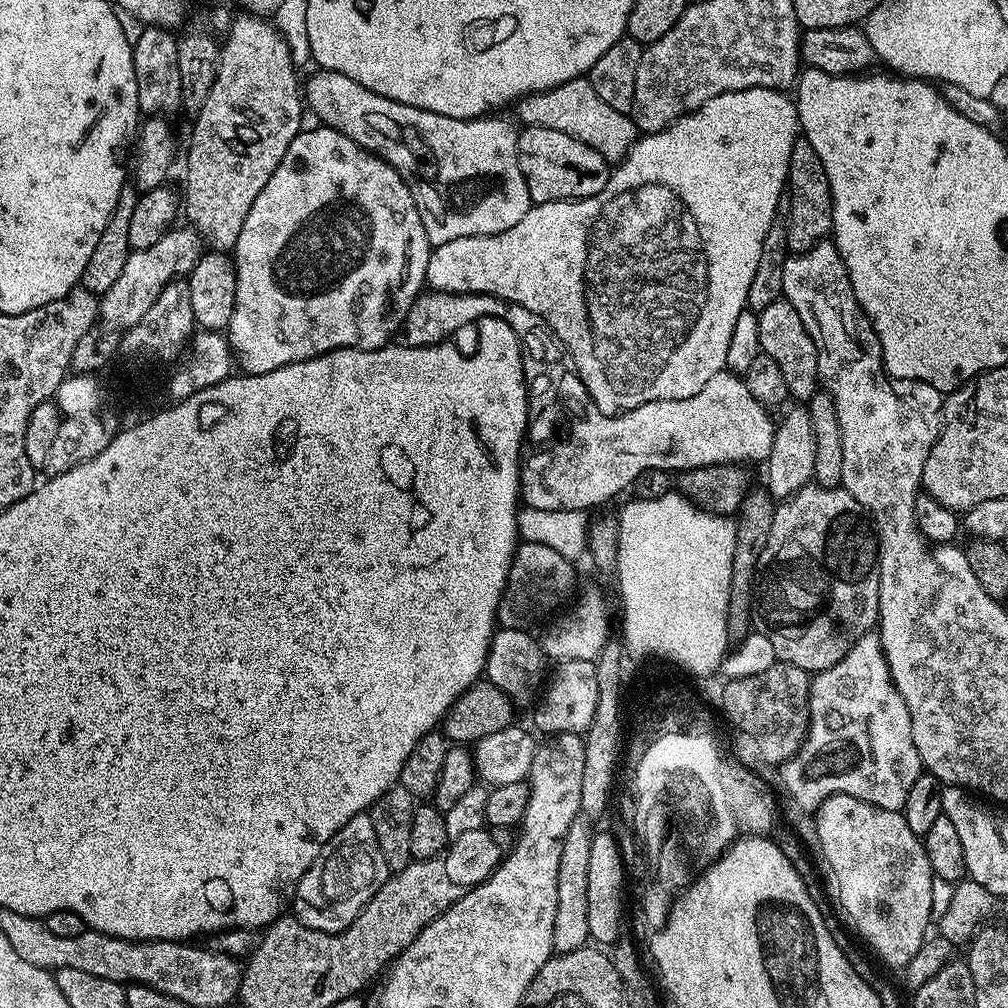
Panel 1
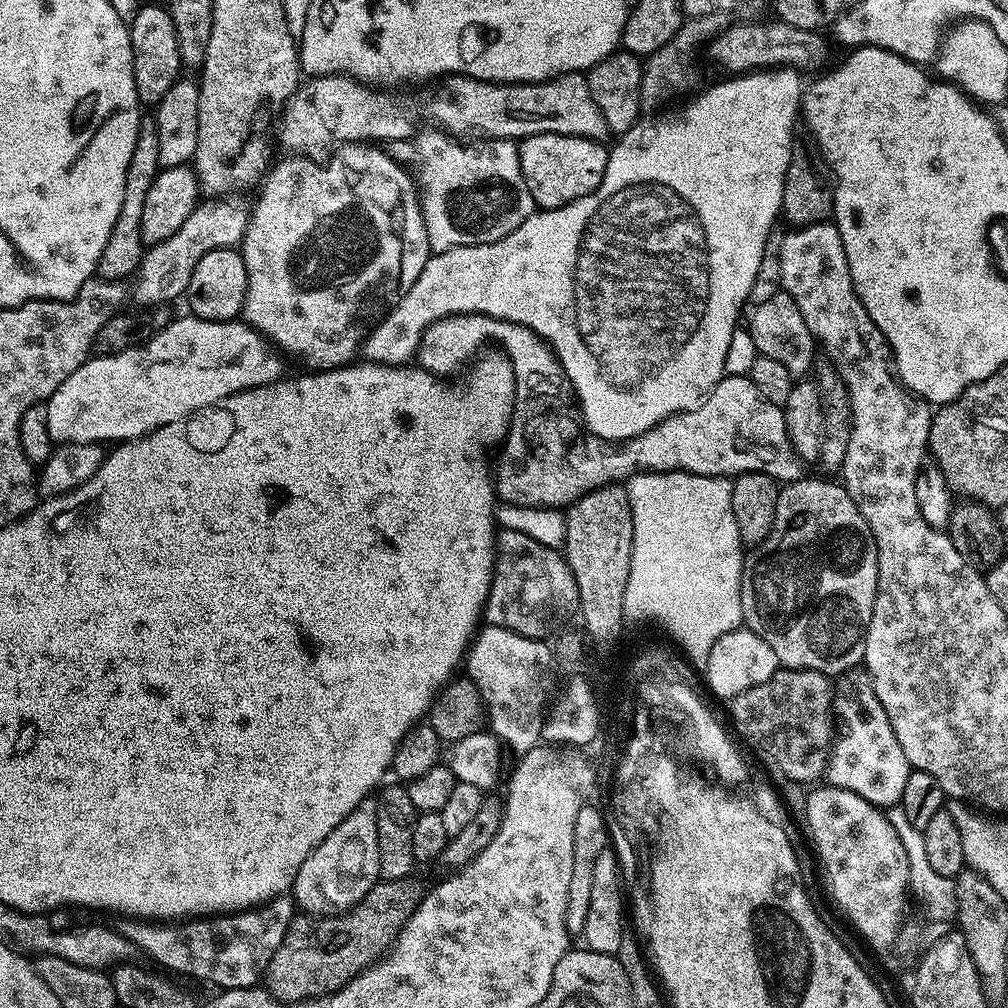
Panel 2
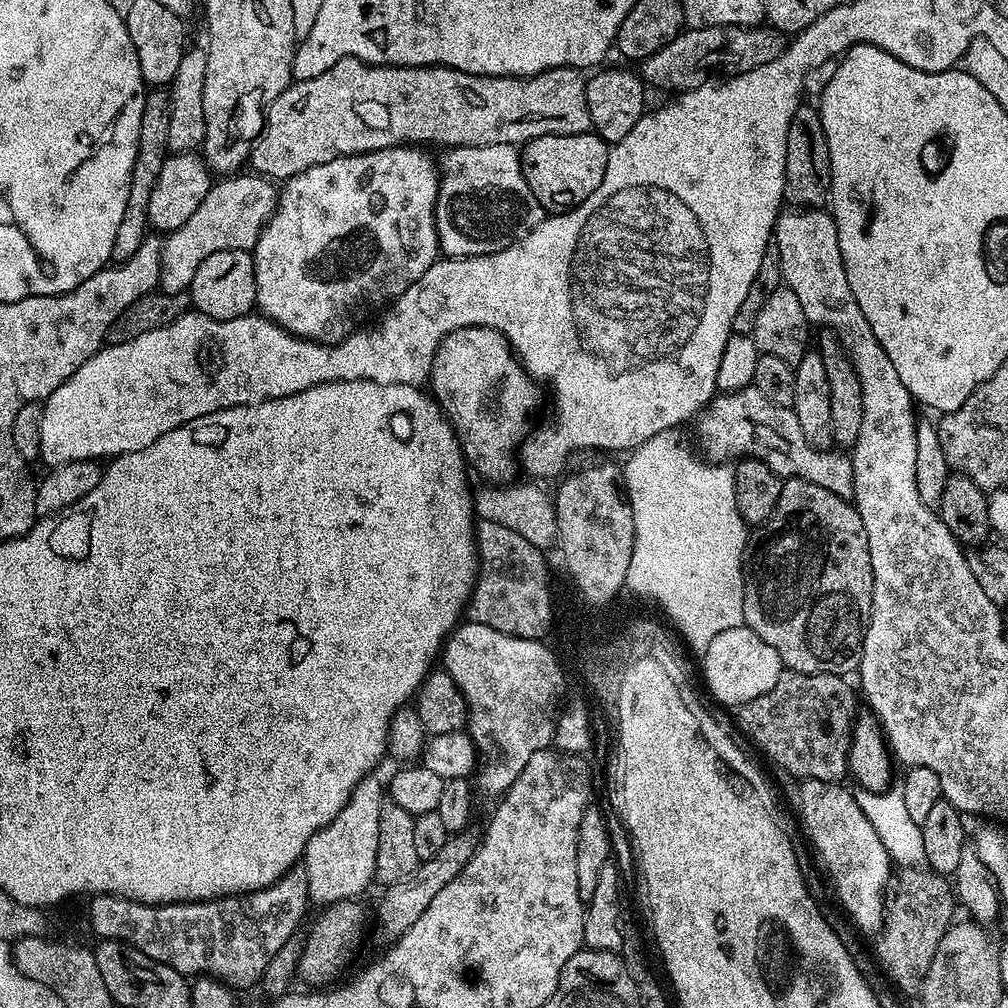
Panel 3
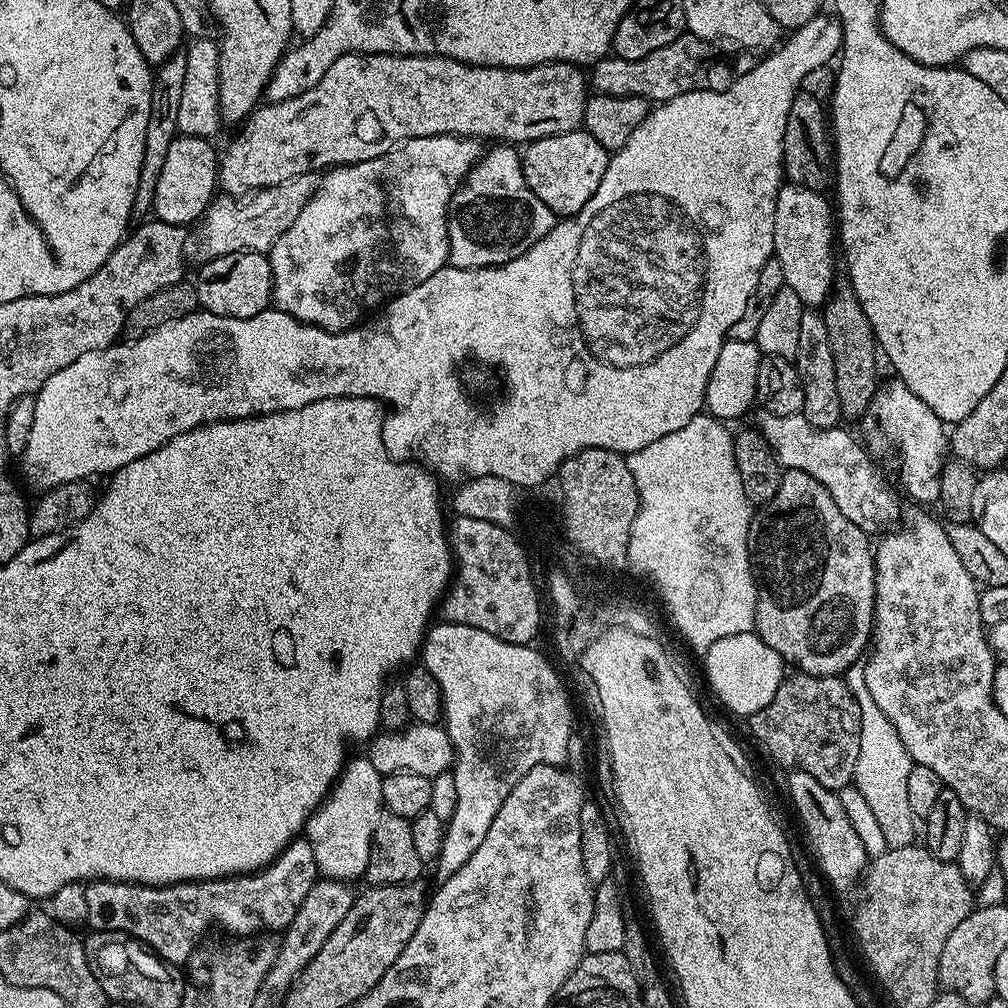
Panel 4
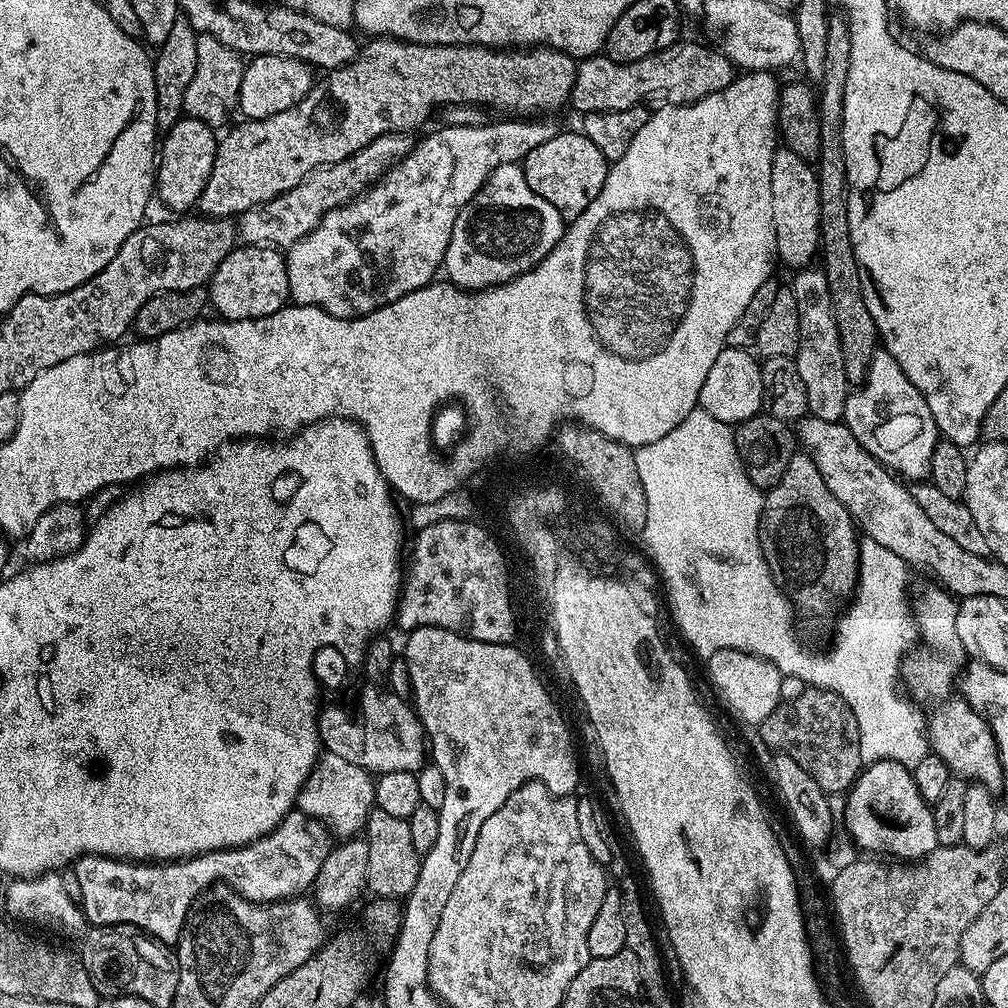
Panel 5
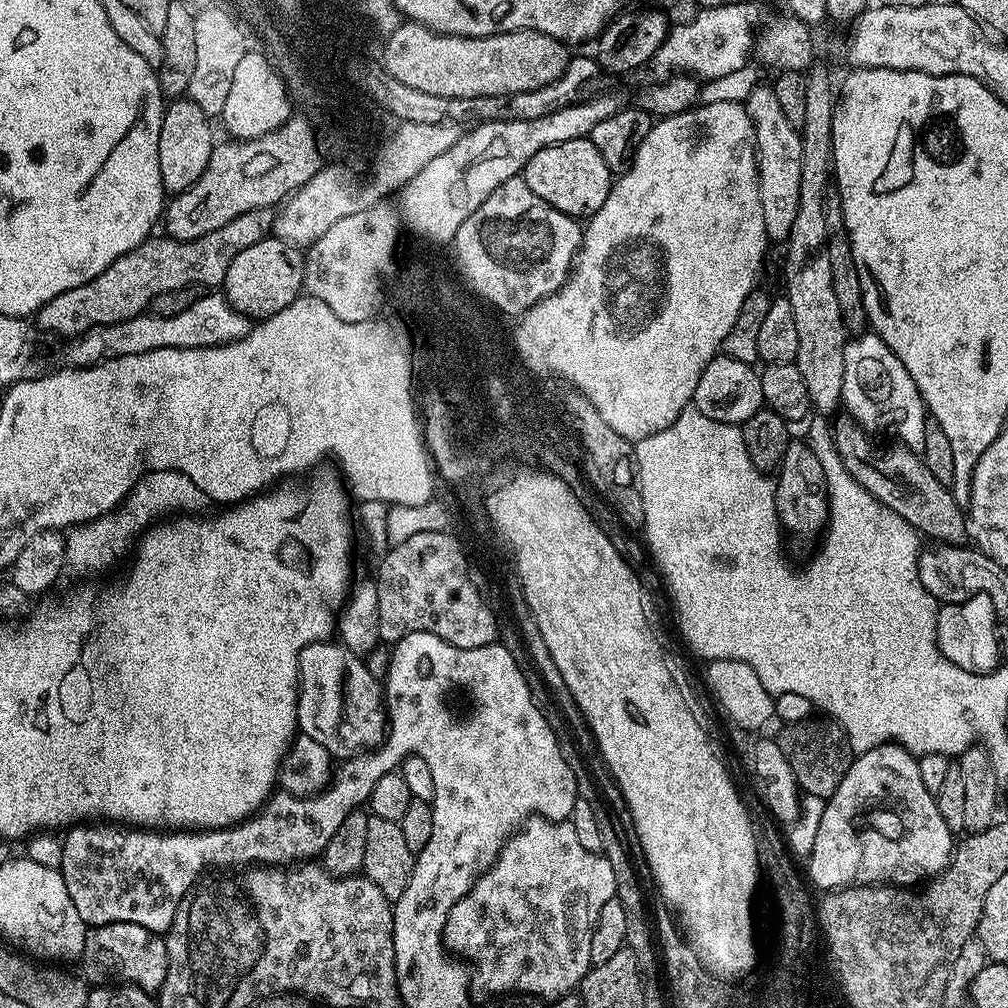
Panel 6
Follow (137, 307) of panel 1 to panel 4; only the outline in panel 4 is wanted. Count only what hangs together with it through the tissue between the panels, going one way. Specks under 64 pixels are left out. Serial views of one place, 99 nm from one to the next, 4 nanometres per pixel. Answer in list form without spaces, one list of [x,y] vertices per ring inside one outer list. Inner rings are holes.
[[[307,172],[293,180],[282,182],[277,188],[259,189],[247,198],[237,199],[227,194],[217,195],[195,225],[196,233],[193,231],[184,244],[185,257],[189,261],[203,262],[235,252],[267,254],[281,234],[290,230],[294,218],[298,218],[302,206],[306,206],[317,183],[317,177]]]

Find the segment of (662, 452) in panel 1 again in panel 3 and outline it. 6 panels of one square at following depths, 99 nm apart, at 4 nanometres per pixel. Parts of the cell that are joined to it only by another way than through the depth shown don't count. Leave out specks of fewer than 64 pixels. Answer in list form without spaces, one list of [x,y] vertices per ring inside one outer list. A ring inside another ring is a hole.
[[[456,328],[441,342],[436,356],[432,360],[431,395],[442,405],[442,411],[447,416],[449,425],[459,433],[458,439],[465,461],[471,465],[474,472],[474,467],[476,467],[477,474],[485,476],[485,481],[488,484],[510,484],[517,479],[516,468],[518,472],[518,464],[514,457],[518,450],[510,450],[510,453],[508,450],[500,450],[500,442],[504,436],[496,434],[496,428],[490,428],[490,422],[488,422],[490,412],[504,414],[502,403],[493,402],[493,400],[500,390],[506,390],[504,376],[512,374],[516,359],[511,344],[498,330],[493,328]],[[755,386],[717,395],[700,413],[695,424],[696,436],[700,439],[699,451],[709,461],[761,460],[782,478],[814,482],[814,486],[822,486],[822,490],[830,490],[845,498],[852,496],[854,470],[851,455],[840,450],[815,448],[802,435],[802,426],[798,426],[798,418],[791,408],[779,408]]]

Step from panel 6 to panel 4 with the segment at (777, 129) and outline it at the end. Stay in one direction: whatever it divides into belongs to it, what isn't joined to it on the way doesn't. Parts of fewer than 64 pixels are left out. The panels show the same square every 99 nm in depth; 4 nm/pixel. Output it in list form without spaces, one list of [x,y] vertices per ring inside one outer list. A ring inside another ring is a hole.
[[[784,182],[778,190],[774,210],[774,258],[782,266],[785,285],[794,290],[794,294],[798,294],[804,305],[812,310],[819,309],[824,304],[838,280],[834,208],[829,197],[828,200],[826,197],[827,195],[809,188]]]

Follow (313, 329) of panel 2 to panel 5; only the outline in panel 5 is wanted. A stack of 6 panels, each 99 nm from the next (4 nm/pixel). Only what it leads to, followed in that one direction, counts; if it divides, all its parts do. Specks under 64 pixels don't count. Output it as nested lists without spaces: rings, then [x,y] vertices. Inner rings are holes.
[[[500,118],[497,120],[500,120],[497,124],[489,122],[478,126],[438,127],[437,132],[430,133],[425,140],[417,139],[413,143],[412,149],[406,154],[406,158],[399,160],[389,172],[385,172],[375,184],[369,186],[352,203],[343,204],[327,212],[317,228],[310,230],[310,234],[306,234],[306,238],[302,238],[293,248],[287,249],[289,297],[297,304],[326,310],[326,314],[330,314],[334,318],[357,320],[360,316],[370,314],[376,308],[393,304],[398,298],[433,283],[435,276],[432,275],[436,271],[438,273],[441,271],[444,255],[450,242],[450,234],[454,230],[454,222],[458,218],[462,206],[466,206],[466,202],[470,202],[470,198],[474,198],[474,194],[478,194],[478,190],[484,185],[493,168],[507,164],[520,164],[526,158],[526,154],[530,154],[530,150],[534,150],[534,146],[542,146],[542,142],[550,142],[550,138],[554,138],[558,131],[557,125],[552,125],[548,121],[551,119],[548,118]]]

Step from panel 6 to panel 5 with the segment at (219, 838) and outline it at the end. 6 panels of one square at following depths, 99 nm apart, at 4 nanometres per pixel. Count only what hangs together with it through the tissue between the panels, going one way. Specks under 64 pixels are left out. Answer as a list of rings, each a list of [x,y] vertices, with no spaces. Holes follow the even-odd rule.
[[[293,810],[270,834],[241,848],[218,848],[187,860],[167,862],[80,856],[71,865],[70,873],[76,879],[74,892],[89,925],[139,928],[161,944],[172,946],[184,933],[190,906],[212,885],[227,884],[252,904],[300,898],[315,885],[318,870],[322,870],[322,862],[326,862],[326,854],[333,846],[334,837],[322,821]]]

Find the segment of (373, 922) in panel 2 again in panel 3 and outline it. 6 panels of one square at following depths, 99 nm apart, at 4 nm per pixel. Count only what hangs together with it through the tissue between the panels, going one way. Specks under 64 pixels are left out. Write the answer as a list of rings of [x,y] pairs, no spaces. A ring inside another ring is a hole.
[[[359,899],[340,900],[337,904],[325,907],[324,912],[312,924],[312,933],[305,940],[302,940],[302,951],[300,961],[296,964],[296,971],[299,979],[304,979],[308,986],[328,986],[333,983],[332,979],[347,966],[352,960],[352,955],[360,948],[360,943],[364,940],[364,927],[370,924],[370,916],[364,913],[364,908],[360,905]]]

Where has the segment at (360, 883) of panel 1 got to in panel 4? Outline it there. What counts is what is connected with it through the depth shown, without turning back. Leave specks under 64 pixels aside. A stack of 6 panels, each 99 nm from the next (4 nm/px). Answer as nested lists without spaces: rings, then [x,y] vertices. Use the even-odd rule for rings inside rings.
[[[367,758],[349,759],[340,769],[340,776],[332,785],[331,792],[312,813],[306,825],[306,839],[314,850],[317,873],[323,879],[356,882],[356,879],[359,881],[363,877],[366,866],[370,862],[370,842],[374,834],[374,826],[378,822],[380,813],[384,811],[384,803],[382,802],[383,781],[384,777],[380,775],[380,772],[374,770],[374,762],[370,762]]]

